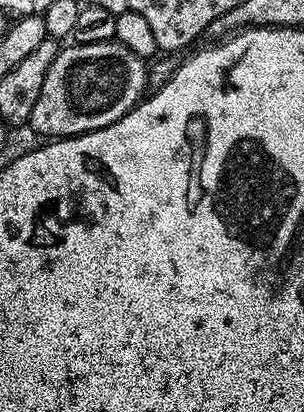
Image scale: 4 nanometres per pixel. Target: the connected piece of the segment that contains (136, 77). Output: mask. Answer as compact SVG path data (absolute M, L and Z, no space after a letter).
M115 39L102 43L75 43L61 48L60 54L50 63L50 71L46 71L46 79L42 79L42 91L38 91L38 103L34 103L34 111L30 115L28 125L44 139L63 139L77 137L95 129L106 127L118 119L122 119L145 96L144 84L150 81L150 69L145 58L134 55L130 47L122 47Z

